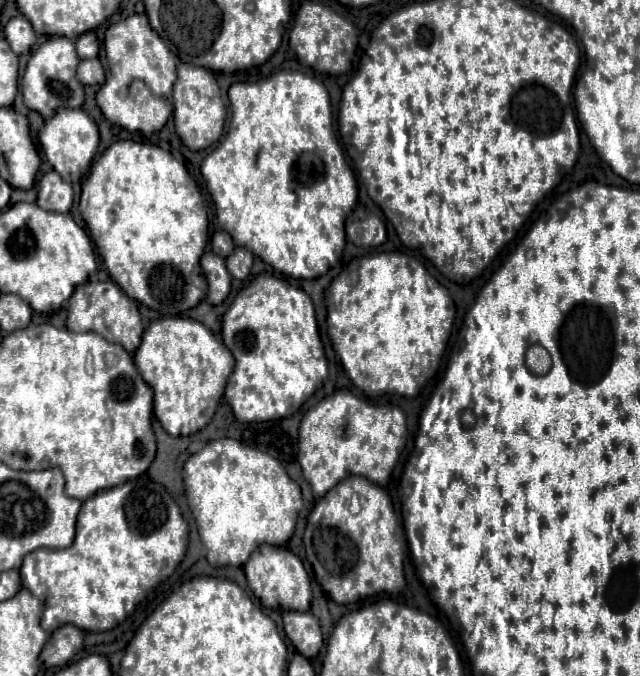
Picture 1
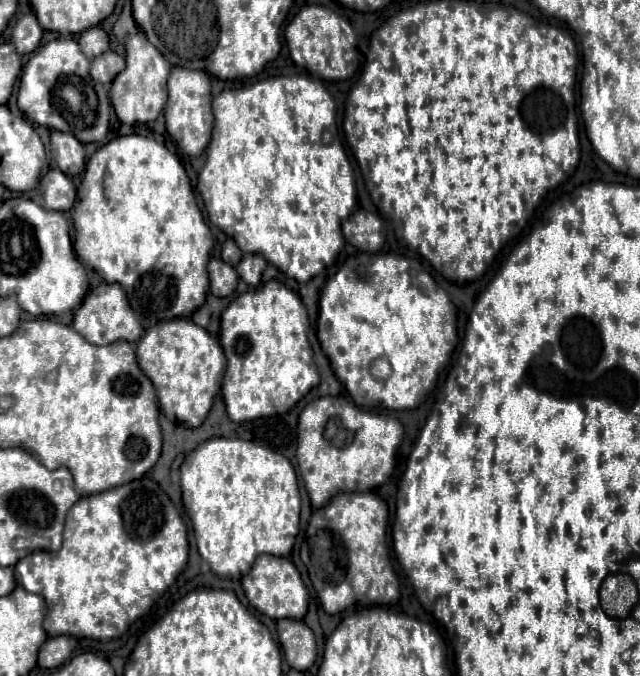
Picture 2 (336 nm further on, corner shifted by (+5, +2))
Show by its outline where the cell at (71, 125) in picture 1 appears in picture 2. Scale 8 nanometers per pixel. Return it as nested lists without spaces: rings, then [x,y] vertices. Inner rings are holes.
[[[51,132],[51,158],[61,172],[75,178],[85,168],[85,148],[83,144],[67,132]]]

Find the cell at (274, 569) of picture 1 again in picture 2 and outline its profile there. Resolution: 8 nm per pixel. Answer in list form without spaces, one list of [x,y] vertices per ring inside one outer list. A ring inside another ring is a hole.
[[[263,554],[255,560],[255,566],[249,574],[243,576],[243,588],[249,598],[249,604],[259,610],[261,614],[279,620],[279,618],[295,618],[301,620],[307,612],[307,588],[289,558],[279,558],[271,554]]]

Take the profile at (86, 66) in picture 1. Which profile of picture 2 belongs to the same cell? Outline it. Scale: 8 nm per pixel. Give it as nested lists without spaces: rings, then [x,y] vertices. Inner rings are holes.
[[[107,50],[107,52],[99,54],[97,58],[93,58],[89,74],[91,74],[91,78],[95,82],[109,84],[123,70],[123,66],[125,66],[125,58],[115,54],[115,52],[111,52],[111,50]]]

